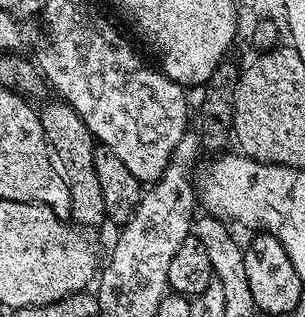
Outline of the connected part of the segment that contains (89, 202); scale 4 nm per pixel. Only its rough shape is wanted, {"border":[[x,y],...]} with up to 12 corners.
{"border":[[74,107],[39,116],[71,193],[72,218],[107,208],[93,165],[95,140]]}

